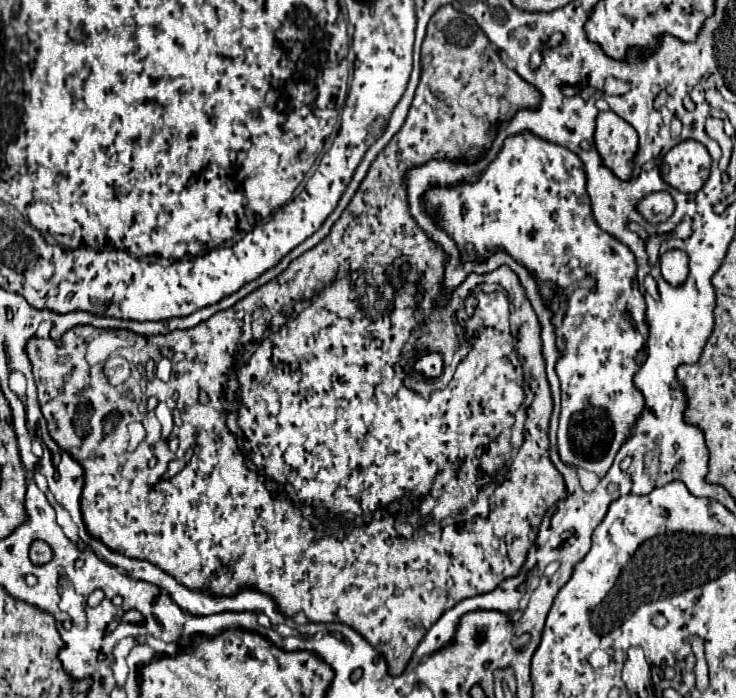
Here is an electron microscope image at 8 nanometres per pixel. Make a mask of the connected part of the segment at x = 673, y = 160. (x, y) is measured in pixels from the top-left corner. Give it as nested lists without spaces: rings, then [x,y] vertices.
[[[682,141],[672,147],[660,165],[662,179],[684,193],[700,191],[710,175],[710,155],[706,147],[698,141]]]

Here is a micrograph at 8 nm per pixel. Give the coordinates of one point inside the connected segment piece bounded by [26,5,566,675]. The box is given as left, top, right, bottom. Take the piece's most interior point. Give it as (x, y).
(322, 405)

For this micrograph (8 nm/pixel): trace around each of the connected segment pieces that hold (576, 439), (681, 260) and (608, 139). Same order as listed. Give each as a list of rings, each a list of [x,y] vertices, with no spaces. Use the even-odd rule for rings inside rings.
[[[520,131],[504,139],[502,149],[480,173],[478,181],[466,181],[454,187],[432,185],[422,193],[420,201],[434,223],[452,237],[460,251],[460,261],[485,260],[494,247],[506,251],[536,279],[538,293],[552,311],[556,347],[560,353],[556,361],[556,375],[562,385],[558,455],[564,465],[592,471],[602,479],[644,413],[644,395],[636,389],[634,375],[646,361],[650,331],[646,323],[646,303],[636,279],[636,257],[624,243],[596,225],[586,193],[582,161],[562,145],[548,143],[530,131]]]
[[[680,249],[664,253],[660,257],[660,271],[672,287],[680,287],[688,277],[688,255]]]
[[[602,111],[596,119],[596,149],[602,165],[618,179],[630,181],[634,157],[638,151],[638,133],[614,111]]]

